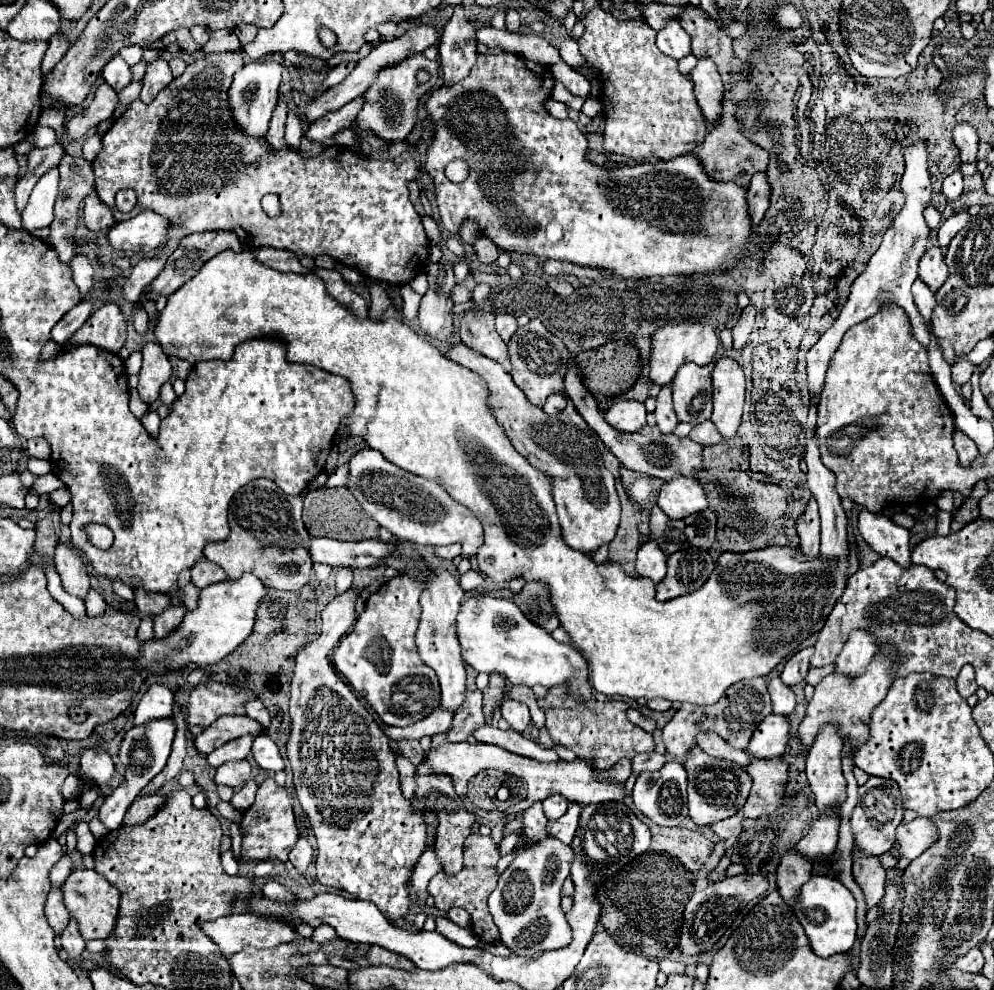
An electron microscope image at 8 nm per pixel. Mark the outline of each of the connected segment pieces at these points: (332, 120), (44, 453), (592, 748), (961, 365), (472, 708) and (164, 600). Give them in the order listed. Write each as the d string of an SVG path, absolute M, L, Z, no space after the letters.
M363 97L353 99L351 103L347 103L343 109L335 111L335 113L327 113L325 117L321 117L319 121L315 121L315 125L311 125L305 133L305 137L309 141L317 141L323 147L331 147L335 145L333 137L341 131L341 129L349 129L349 125L353 123L357 109L363 105Z
M43 439L29 441L29 445L27 445L27 455L29 455L29 457L37 457L37 459L49 459L49 443L45 443Z
M549 689L545 697L537 697L539 707L547 715L547 731L553 741L571 749L577 757L595 757L597 769L609 769L623 757L635 757L635 753L651 753L655 749L653 735L645 733L627 719L629 705L623 701L597 701L589 699L589 705L573 701L565 689Z
M959 361L959 363L955 363L953 367L951 367L951 371L953 371L953 381L957 383L957 385L963 385L963 383L967 383L969 379L971 379L971 373L973 373L973 363L969 363L969 361Z
M467 691L465 701L461 709L457 709L455 719L451 723L451 729L445 733L437 733L431 737L431 747L429 751L447 745L447 743L461 743L467 741L467 737L473 733L473 729L485 725L485 717L481 711L481 691Z
M133 589L133 593L135 593L135 605L143 615L157 615L171 605L169 597L161 593L145 593L145 589Z

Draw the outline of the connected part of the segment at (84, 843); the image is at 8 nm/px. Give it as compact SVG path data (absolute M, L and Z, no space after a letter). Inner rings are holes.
M80 822L77 825L75 832L77 839L77 851L83 855L91 854L95 848L95 845L97 844L97 840L93 837L88 823Z

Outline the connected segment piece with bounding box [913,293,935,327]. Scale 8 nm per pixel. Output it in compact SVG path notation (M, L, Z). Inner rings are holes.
M913 295L913 301L915 301L915 305L917 305L917 311L921 313L921 317L923 317L923 321L925 321L925 325L929 327L929 319L931 319L931 313L933 313L933 309L935 309L935 297L933 295Z

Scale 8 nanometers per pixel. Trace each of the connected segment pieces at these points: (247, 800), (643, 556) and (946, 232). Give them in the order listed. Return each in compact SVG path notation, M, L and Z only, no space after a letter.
M251 777L251 779L245 783L245 787L233 795L233 799L231 799L233 807L237 807L237 809L241 809L241 811L249 809L249 807L255 803L255 793L257 793L257 781Z
M645 541L637 551L637 573L641 577L653 579L653 583L659 583L665 577L667 571L667 557L657 545L657 541Z
M961 211L957 215L951 215L949 219L945 219L937 231L937 245L939 247L945 247L951 243L951 239L957 235L959 229L963 229L963 225L969 221L969 213L967 211Z

